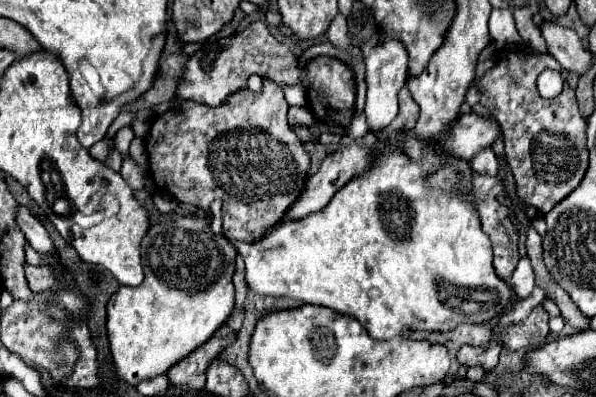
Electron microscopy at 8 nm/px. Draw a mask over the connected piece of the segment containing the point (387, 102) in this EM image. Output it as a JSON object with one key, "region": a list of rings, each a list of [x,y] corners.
{"region":[[[373,35],[369,41],[359,43],[353,41],[357,47],[361,47],[365,57],[365,81],[367,81],[367,101],[365,101],[365,117],[369,123],[369,131],[373,135],[381,133],[391,125],[391,121],[397,117],[397,93],[407,83],[407,53],[403,45],[389,35]]]}

